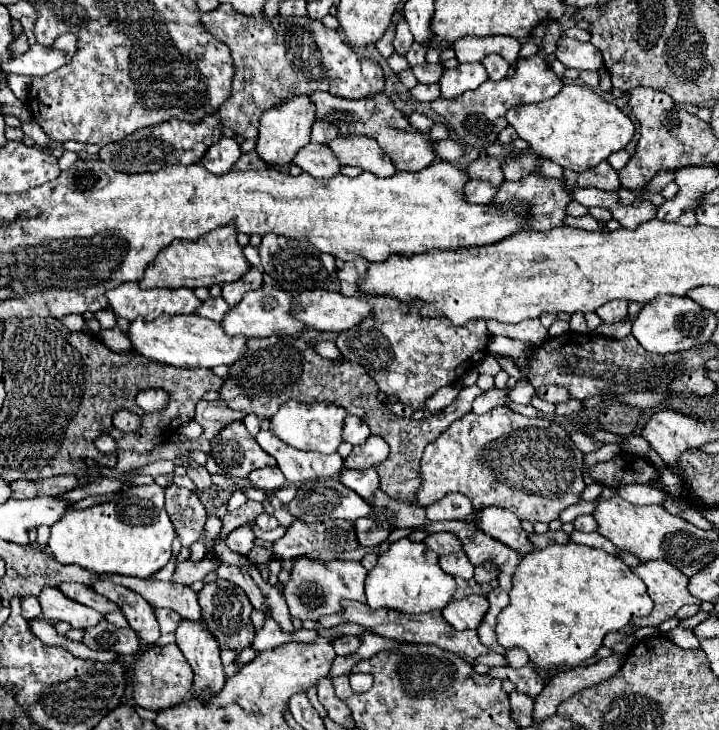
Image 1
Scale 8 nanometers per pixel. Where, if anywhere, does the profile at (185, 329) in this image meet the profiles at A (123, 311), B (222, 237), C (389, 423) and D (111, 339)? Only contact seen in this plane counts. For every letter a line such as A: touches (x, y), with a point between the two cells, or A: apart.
A: touches (160, 316)
B: apart
C: touches (244, 356)
D: touches (130, 341)

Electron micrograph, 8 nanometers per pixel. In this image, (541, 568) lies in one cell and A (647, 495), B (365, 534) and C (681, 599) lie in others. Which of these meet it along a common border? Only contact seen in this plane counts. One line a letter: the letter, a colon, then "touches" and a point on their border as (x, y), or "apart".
A: apart
B: apart
C: touches (647, 594)

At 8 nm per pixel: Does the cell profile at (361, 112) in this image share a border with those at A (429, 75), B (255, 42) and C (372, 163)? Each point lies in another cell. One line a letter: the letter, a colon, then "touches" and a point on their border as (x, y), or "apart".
A: apart
B: touches (345, 97)
C: touches (377, 144)

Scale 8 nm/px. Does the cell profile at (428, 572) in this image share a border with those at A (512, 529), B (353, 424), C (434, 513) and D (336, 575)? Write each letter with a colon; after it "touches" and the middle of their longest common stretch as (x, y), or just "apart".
A: apart
B: apart
C: apart
D: touches (364, 588)

